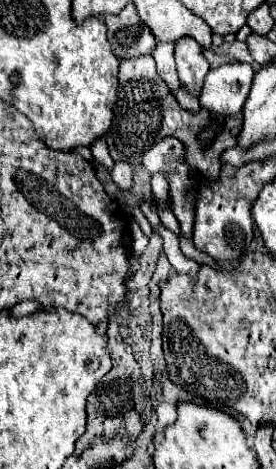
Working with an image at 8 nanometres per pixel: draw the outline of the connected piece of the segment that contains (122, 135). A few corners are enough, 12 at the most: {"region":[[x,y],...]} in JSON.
{"region":[[153,55],[119,59],[115,161],[141,163],[163,137],[197,141],[205,107],[183,109]]}

